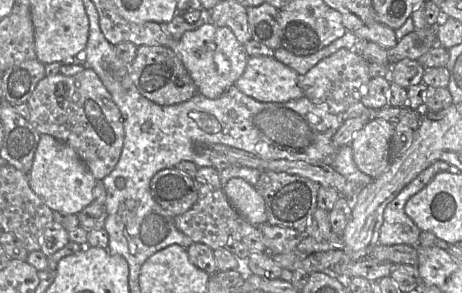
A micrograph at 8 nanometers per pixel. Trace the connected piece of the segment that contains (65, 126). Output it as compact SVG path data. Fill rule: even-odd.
M90 67L73 76L46 75L28 99L30 124L39 134L49 134L72 147L97 180L117 165L124 144L124 123L111 94Z

